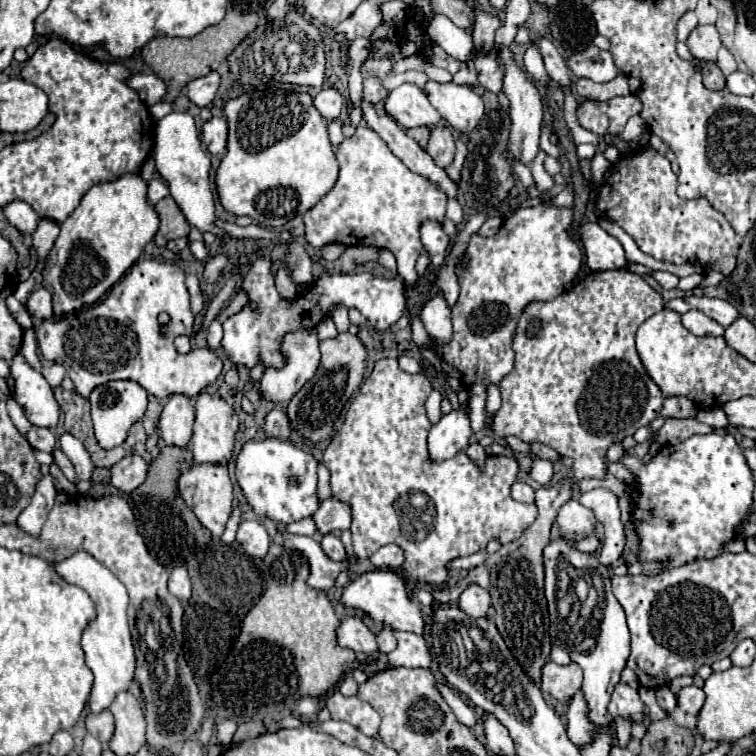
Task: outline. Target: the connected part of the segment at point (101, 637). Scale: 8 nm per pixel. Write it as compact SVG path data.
M76 552L74 558L66 558L64 562L54 564L56 572L70 584L84 588L96 604L96 620L84 630L82 648L86 652L86 664L94 674L94 686L90 694L90 712L100 714L112 706L112 698L120 694L120 690L130 690L136 672L136 656L132 646L132 636L126 620L128 594L124 584L100 562L96 562L86 552Z

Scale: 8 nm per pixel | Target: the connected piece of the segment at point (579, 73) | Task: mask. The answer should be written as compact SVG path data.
M588 46L580 52L576 52L568 60L568 66L576 78L588 78L594 82L610 82L622 74L622 70L616 66L612 54L598 50L596 46Z

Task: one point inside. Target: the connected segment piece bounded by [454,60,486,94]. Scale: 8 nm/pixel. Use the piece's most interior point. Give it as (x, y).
(467, 75)

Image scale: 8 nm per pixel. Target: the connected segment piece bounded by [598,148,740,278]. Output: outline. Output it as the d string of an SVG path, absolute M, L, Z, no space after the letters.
M646 148L612 164L598 196L598 210L630 234L644 254L672 264L700 264L728 278L736 268L740 246L736 232L706 198L684 200L676 194L676 186L670 162L660 152Z

